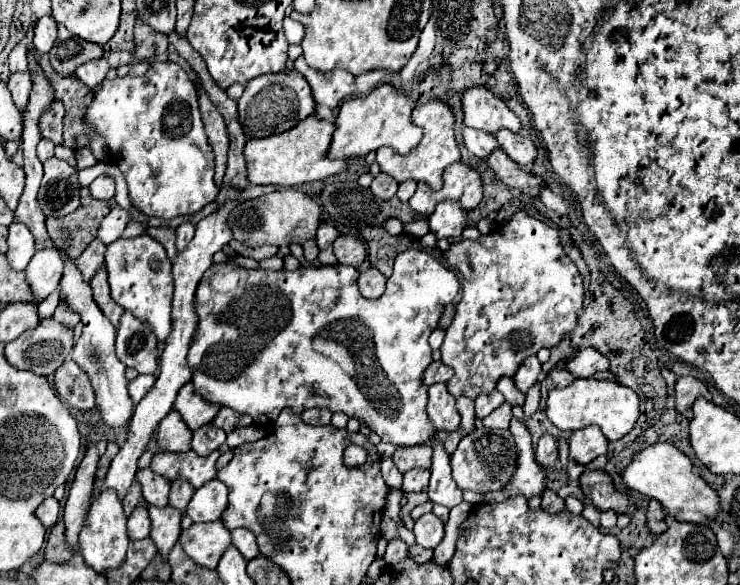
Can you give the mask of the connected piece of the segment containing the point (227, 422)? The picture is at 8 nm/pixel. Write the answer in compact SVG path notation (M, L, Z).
M221 407L219 415L213 421L213 425L219 427L219 429L223 429L225 433L231 433L237 427L247 427L251 423L253 423L253 419L249 415L239 415L237 411L231 411L229 407Z

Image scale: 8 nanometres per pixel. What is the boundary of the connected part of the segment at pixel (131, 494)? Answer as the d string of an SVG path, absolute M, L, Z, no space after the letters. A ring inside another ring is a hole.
M133 483L127 491L127 495L123 497L123 507L125 507L125 515L129 517L133 513L133 509L137 509L139 505L147 507L147 501L143 499L143 493L141 493L141 487L139 483Z

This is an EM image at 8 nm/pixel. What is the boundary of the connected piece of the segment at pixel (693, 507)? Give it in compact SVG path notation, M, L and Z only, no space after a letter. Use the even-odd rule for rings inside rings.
M655 443L655 445L645 447L641 453L637 453L633 463L623 473L623 483L647 495L649 499L657 499L663 505L667 515L673 515L675 519L681 519L687 523L707 525L721 511L719 495L695 471L689 457L671 443Z

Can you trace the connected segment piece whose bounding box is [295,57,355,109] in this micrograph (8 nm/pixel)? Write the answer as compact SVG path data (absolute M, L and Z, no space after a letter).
M303 57L295 61L295 69L309 81L315 103L319 105L327 105L329 109L335 109L343 99L355 93L355 77L351 77L349 71L335 69L335 71L321 73L309 67Z

